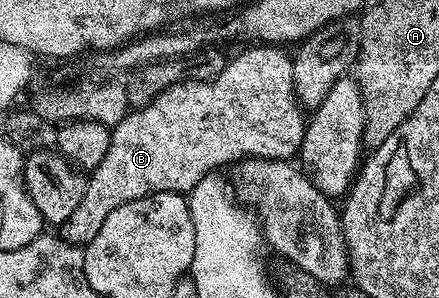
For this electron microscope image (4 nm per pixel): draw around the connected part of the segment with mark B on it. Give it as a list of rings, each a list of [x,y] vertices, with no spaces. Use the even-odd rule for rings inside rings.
[[[253,43],[245,48],[249,49],[235,54],[234,57],[230,56],[226,60],[223,71],[214,81],[182,81],[181,84],[163,91],[163,95],[159,95],[147,107],[132,110],[119,124],[112,126],[109,135],[109,150],[107,155],[103,157],[103,163],[99,167],[92,169],[88,174],[85,181],[83,199],[79,199],[79,207],[75,207],[75,211],[71,211],[71,219],[67,219],[59,227],[59,235],[64,241],[82,247],[89,245],[91,239],[95,239],[95,235],[99,235],[99,230],[103,228],[103,222],[107,220],[107,215],[111,215],[111,211],[115,211],[115,207],[119,207],[123,203],[131,203],[135,199],[147,196],[148,193],[180,193],[188,195],[197,186],[199,179],[210,176],[214,171],[221,171],[224,165],[229,165],[232,161],[240,163],[251,157],[267,159],[268,161],[289,161],[300,154],[307,117],[303,112],[301,102],[297,98],[292,56],[288,52],[285,54],[286,50],[276,45]]]

